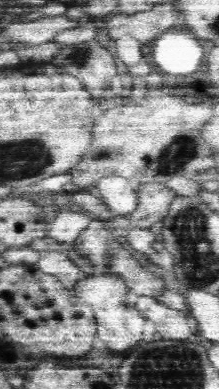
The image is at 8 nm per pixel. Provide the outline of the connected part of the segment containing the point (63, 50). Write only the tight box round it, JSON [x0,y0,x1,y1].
[48,40,117,102]

